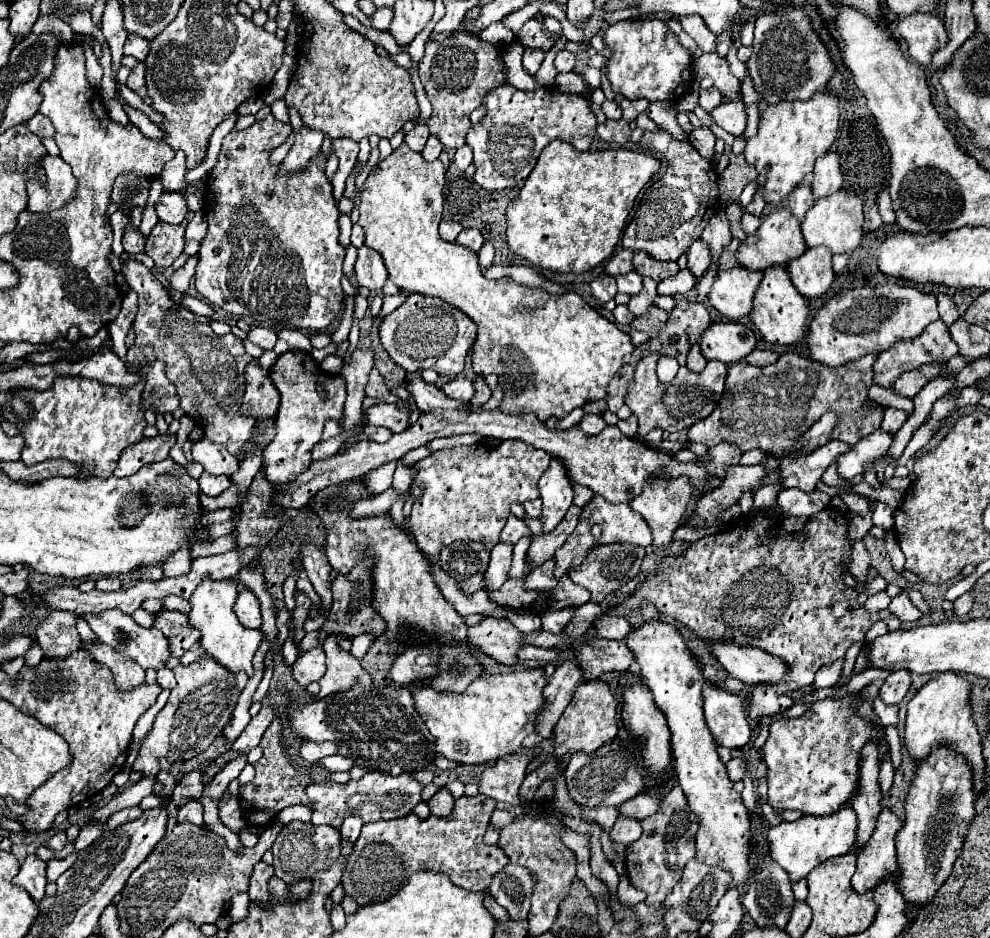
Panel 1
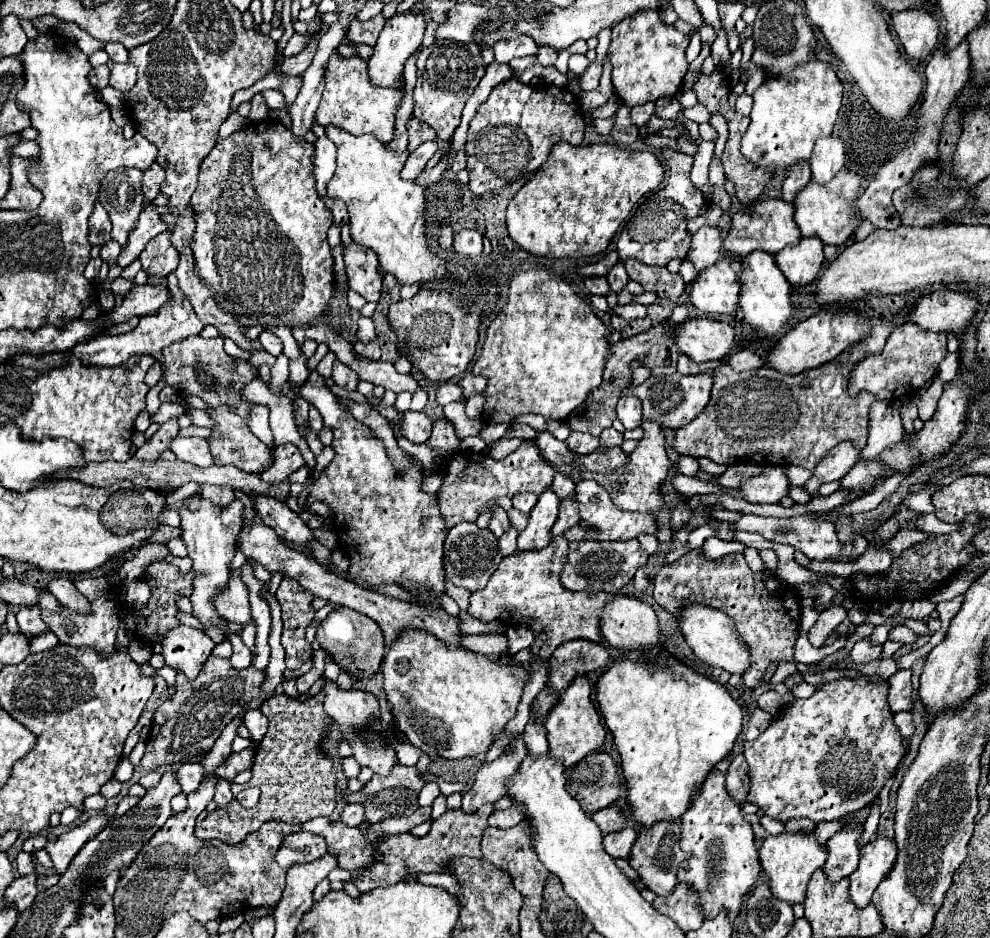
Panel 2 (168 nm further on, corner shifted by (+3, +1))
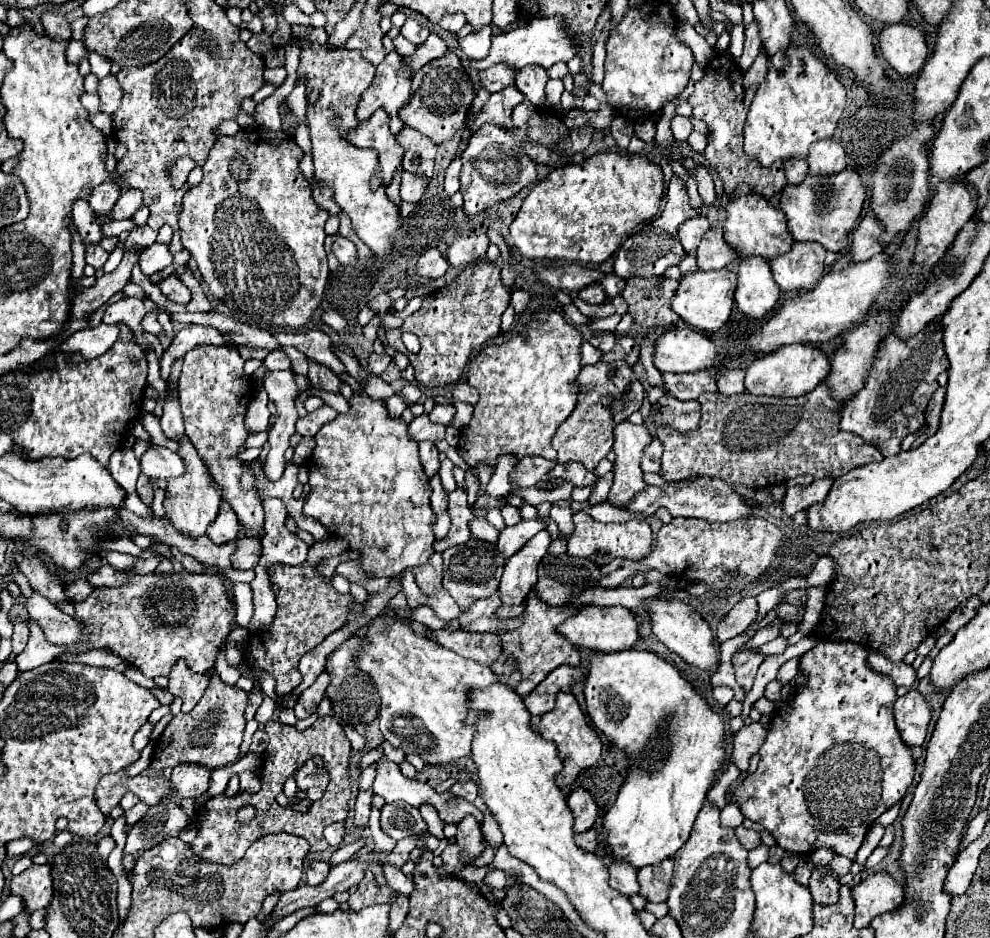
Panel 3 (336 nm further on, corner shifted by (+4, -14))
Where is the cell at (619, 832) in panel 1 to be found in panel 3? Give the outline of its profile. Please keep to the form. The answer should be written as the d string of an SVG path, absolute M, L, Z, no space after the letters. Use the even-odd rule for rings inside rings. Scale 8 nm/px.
M612 861L608 871L610 871L610 887L618 889L620 893L624 893L628 897L640 891L638 881L636 881L636 869L630 863Z

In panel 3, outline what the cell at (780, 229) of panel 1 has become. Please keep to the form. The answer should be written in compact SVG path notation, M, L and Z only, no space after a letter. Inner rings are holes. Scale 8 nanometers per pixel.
M740 185L736 191L736 199L726 209L726 221L724 221L724 239L726 243L738 253L740 259L750 255L760 255L768 261L772 261L778 255L784 255L790 251L794 237L788 231L786 215L780 209L774 209L768 205L768 201L760 195L754 195L752 191L746 193L746 187Z

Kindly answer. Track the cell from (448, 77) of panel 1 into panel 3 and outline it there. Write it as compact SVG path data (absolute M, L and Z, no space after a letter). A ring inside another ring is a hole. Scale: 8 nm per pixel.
M448 53L420 67L412 77L412 97L402 107L402 121L412 129L424 133L434 145L450 141L466 123L468 109L474 99L474 83L456 53Z

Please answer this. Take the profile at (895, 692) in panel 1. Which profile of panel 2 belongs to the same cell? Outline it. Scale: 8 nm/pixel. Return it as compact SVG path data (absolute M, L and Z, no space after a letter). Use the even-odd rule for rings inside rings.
M899 670L889 678L889 706L891 712L911 712L913 700L911 700L911 670Z

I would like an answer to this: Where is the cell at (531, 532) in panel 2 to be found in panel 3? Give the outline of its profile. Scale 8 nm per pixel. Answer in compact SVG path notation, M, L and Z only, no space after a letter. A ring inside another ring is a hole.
M546 529L534 535L516 555L512 555L504 567L500 579L500 597L504 605L498 609L500 619L512 619L522 613L522 603L538 579L538 565L546 555L552 537Z

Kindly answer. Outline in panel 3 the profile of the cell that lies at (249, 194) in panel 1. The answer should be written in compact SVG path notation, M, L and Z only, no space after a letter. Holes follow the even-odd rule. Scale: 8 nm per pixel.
M264 127L260 129L250 129L250 131L238 131L232 137L218 137L216 145L212 147L206 165L202 167L202 181L196 187L190 187L188 193L184 195L184 209L180 215L180 229L182 229L182 245L184 249L190 251L192 259L196 261L200 273L202 273L202 281L208 285L210 293L220 301L222 313L226 313L228 317L254 325L258 329L266 329L266 331L298 331L306 325L306 321L312 317L312 313L320 307L322 303L322 295L326 289L326 281L328 281L328 265L326 265L326 251L324 251L324 223L328 219L328 211L324 211L322 207L316 205L316 201L312 199L312 189L310 183L306 181L304 173L300 171L300 161L302 161L304 153L302 149L296 145L294 137L288 133L274 133L268 131Z

